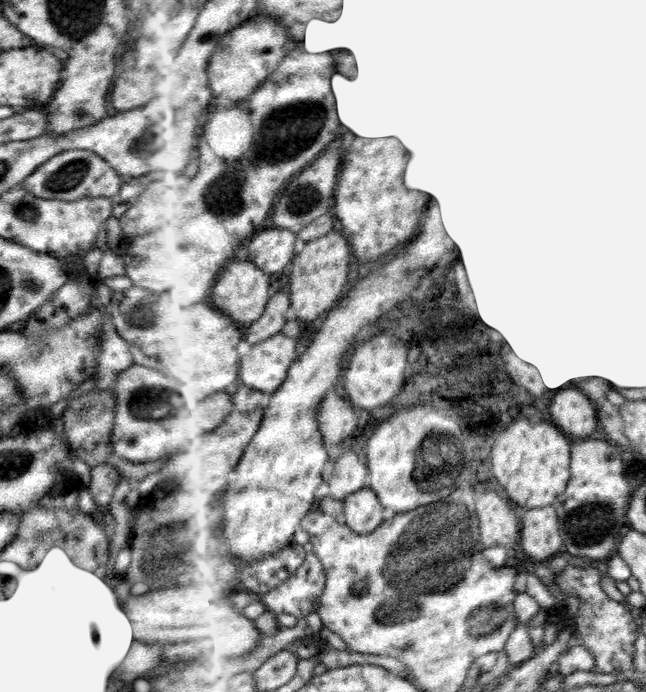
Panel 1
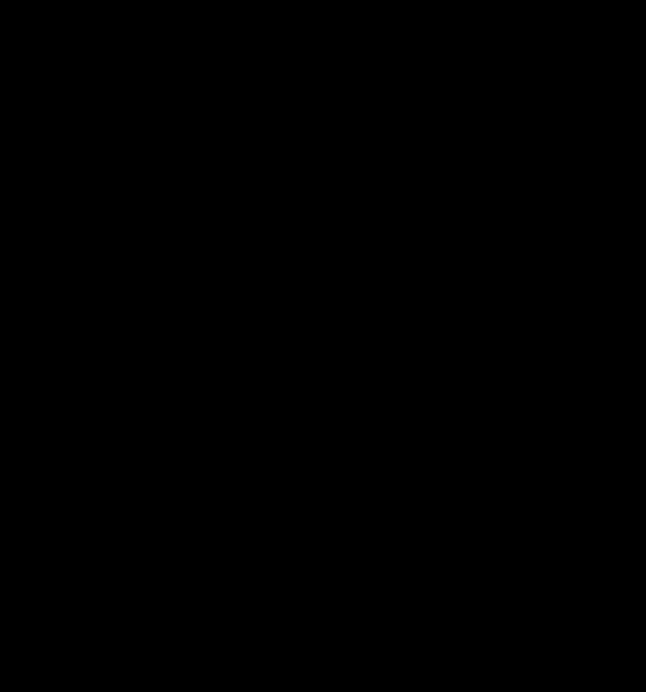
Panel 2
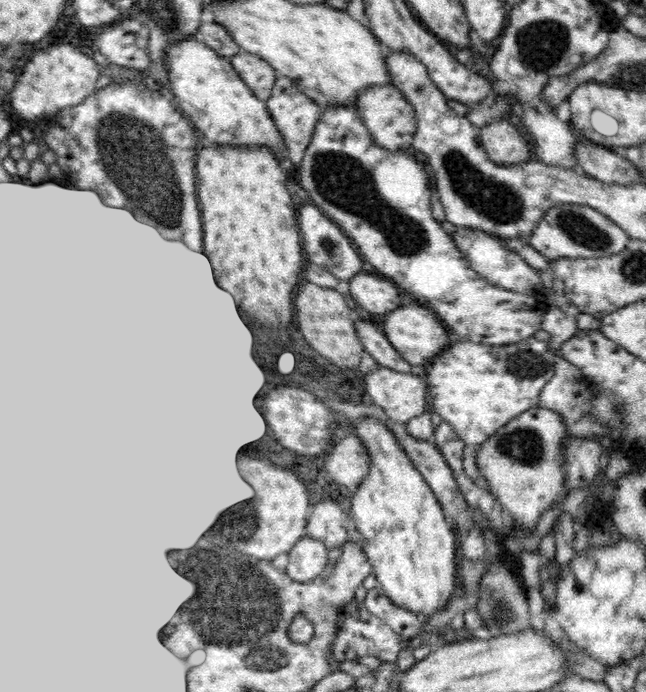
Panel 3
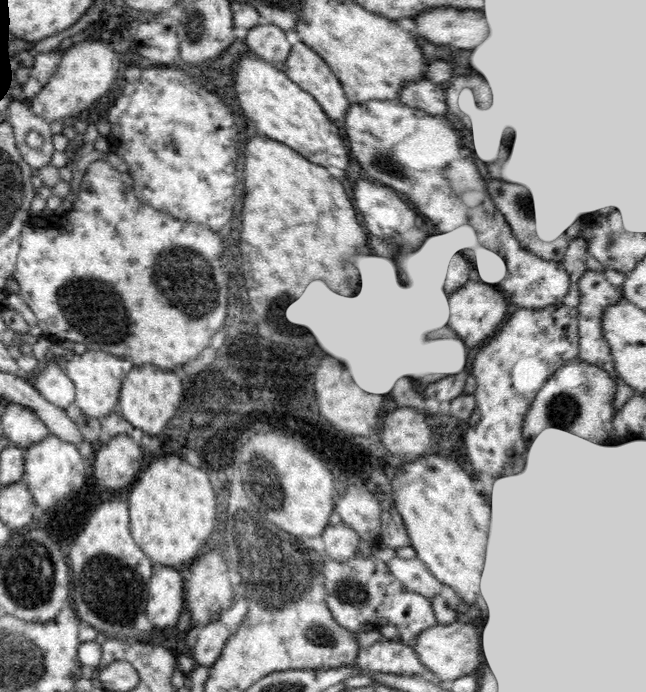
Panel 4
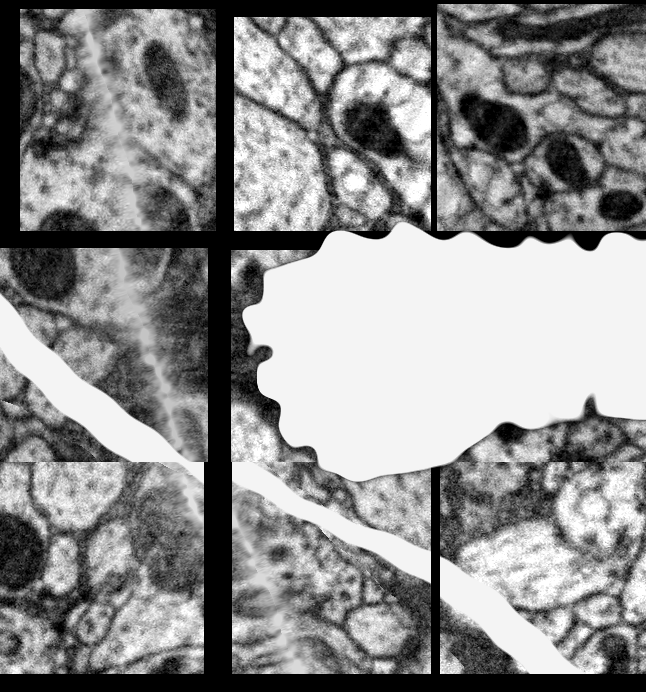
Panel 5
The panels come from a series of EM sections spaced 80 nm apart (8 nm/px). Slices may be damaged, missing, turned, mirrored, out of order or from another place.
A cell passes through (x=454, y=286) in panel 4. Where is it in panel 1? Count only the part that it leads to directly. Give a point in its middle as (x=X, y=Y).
(x=270, y=250)

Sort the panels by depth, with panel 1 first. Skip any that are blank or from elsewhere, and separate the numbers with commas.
1, 3, 5, 4

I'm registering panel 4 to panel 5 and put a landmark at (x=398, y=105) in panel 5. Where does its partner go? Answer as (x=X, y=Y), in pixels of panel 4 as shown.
(x=410, y=137)

